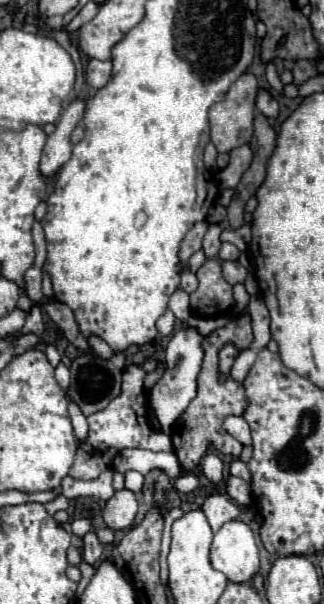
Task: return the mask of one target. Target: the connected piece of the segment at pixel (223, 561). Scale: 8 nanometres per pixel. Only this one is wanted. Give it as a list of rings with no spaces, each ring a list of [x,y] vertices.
[[[228,521],[214,533],[210,563],[232,583],[248,583],[260,569],[258,545],[252,529],[244,521]]]

